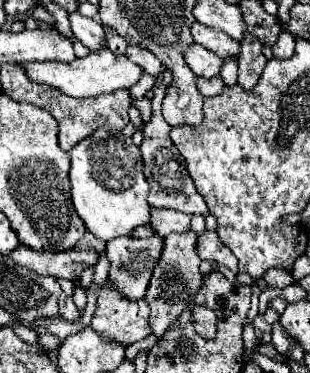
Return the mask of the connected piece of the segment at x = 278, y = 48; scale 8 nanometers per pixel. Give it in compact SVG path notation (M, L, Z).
M280 31L280 35L278 35L278 41L272 45L272 53L274 53L274 57L278 57L278 59L288 59L288 57L292 57L292 53L294 53L294 35L292 33L288 33L288 31Z

